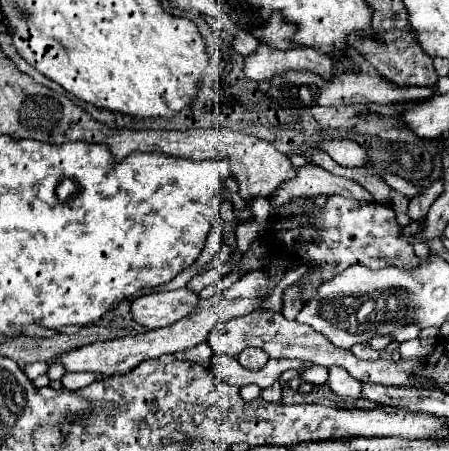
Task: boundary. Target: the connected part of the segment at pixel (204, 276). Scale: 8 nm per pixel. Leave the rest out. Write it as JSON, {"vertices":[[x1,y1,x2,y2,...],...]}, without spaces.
{"vertices":[[211,269,192,278,192,280,187,284,186,287,195,293,198,293,200,292,200,290,202,290,202,288,213,284,217,279,218,274,216,270]]}

